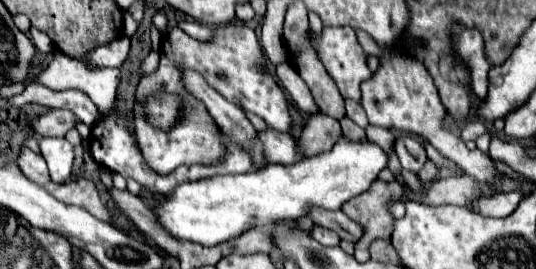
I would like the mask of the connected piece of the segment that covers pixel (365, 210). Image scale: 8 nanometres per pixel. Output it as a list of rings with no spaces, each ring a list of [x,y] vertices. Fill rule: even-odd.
[[[375,180],[367,192],[345,202],[341,210],[355,222],[361,222],[365,228],[381,226],[381,238],[389,238],[395,222],[391,206],[401,200],[401,194],[401,184]]]

